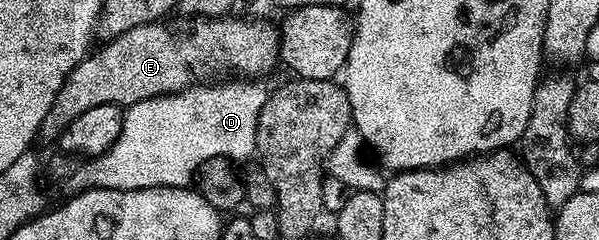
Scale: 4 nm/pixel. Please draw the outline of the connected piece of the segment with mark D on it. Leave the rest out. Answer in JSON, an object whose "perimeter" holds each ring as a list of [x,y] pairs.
{"perimeter":[[[232,78],[229,84],[212,84],[216,82],[200,82],[195,86],[184,88],[180,92],[172,92],[169,96],[155,96],[154,98],[146,98],[142,102],[134,102],[127,105],[123,109],[124,121],[122,122],[122,130],[118,134],[118,138],[108,147],[108,151],[103,156],[94,156],[85,159],[79,165],[70,178],[66,178],[62,183],[65,197],[71,198],[81,192],[89,192],[95,188],[109,188],[110,190],[138,190],[139,188],[187,188],[193,183],[194,177],[197,175],[200,165],[206,162],[207,159],[215,156],[226,156],[233,162],[240,160],[247,161],[249,157],[256,151],[256,131],[258,130],[258,118],[262,114],[262,106],[268,101],[270,92],[269,89],[264,89],[260,85],[261,81],[256,78]]]}

